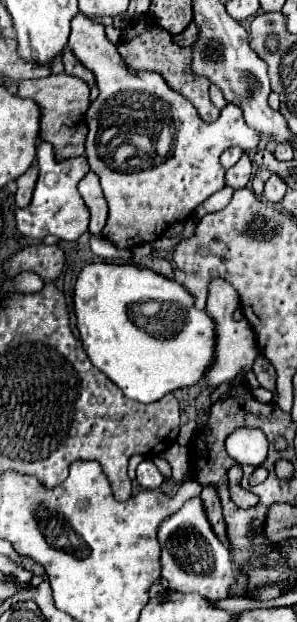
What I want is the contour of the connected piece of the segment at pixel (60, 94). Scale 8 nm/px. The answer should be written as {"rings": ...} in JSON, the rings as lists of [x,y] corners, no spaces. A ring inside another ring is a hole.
{"rings":[[[50,74],[46,78],[38,80],[22,80],[18,84],[16,96],[30,98],[36,104],[40,104],[40,138],[50,142],[56,150],[58,160],[66,160],[72,156],[84,154],[84,140],[86,140],[86,124],[84,124],[84,112],[88,108],[88,96],[90,88],[84,80],[68,74]]]}

